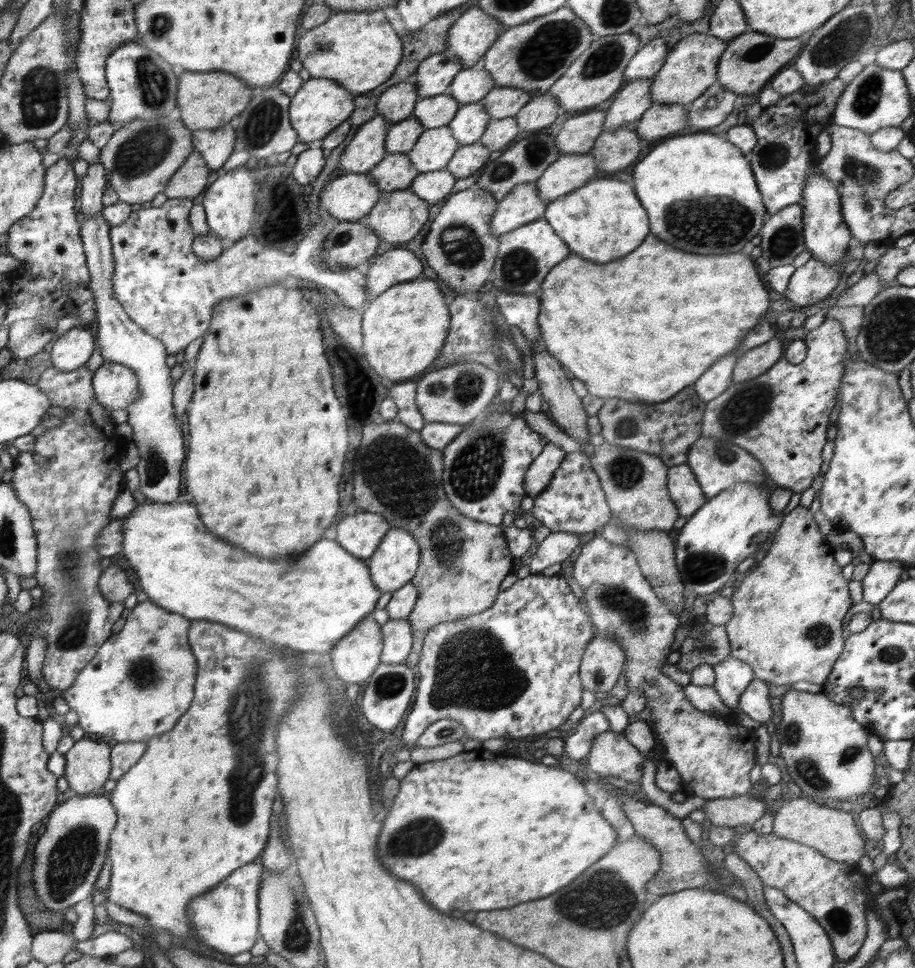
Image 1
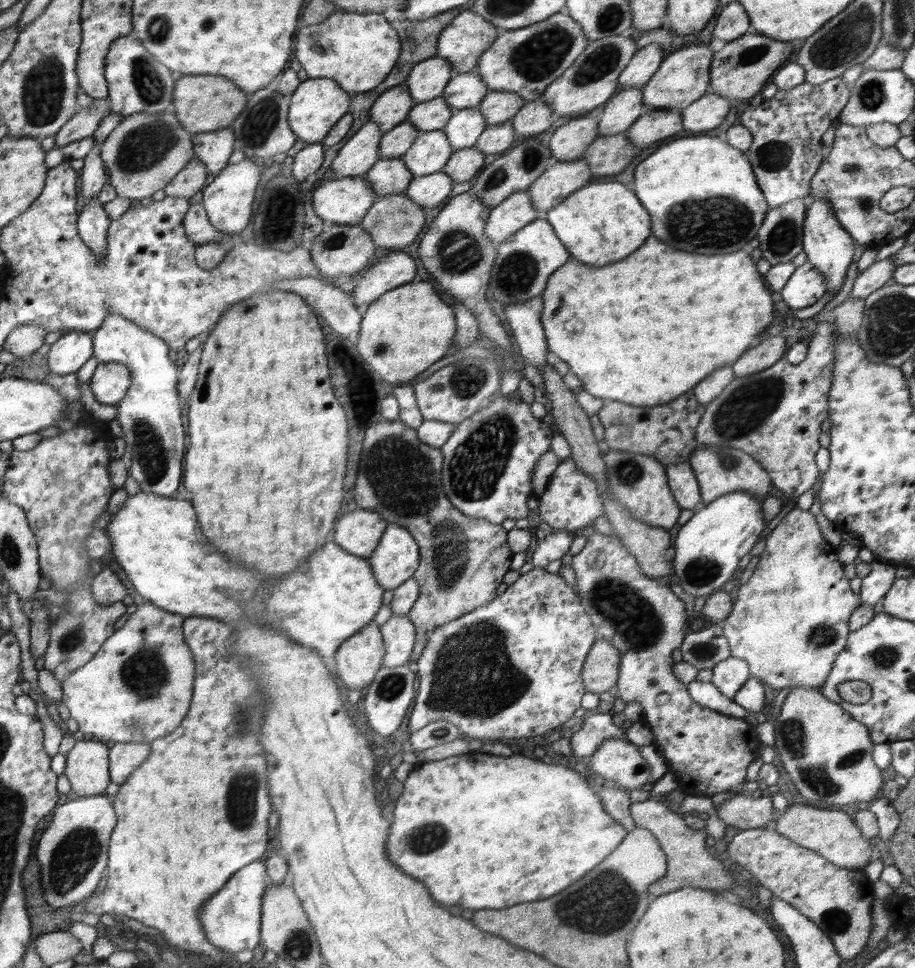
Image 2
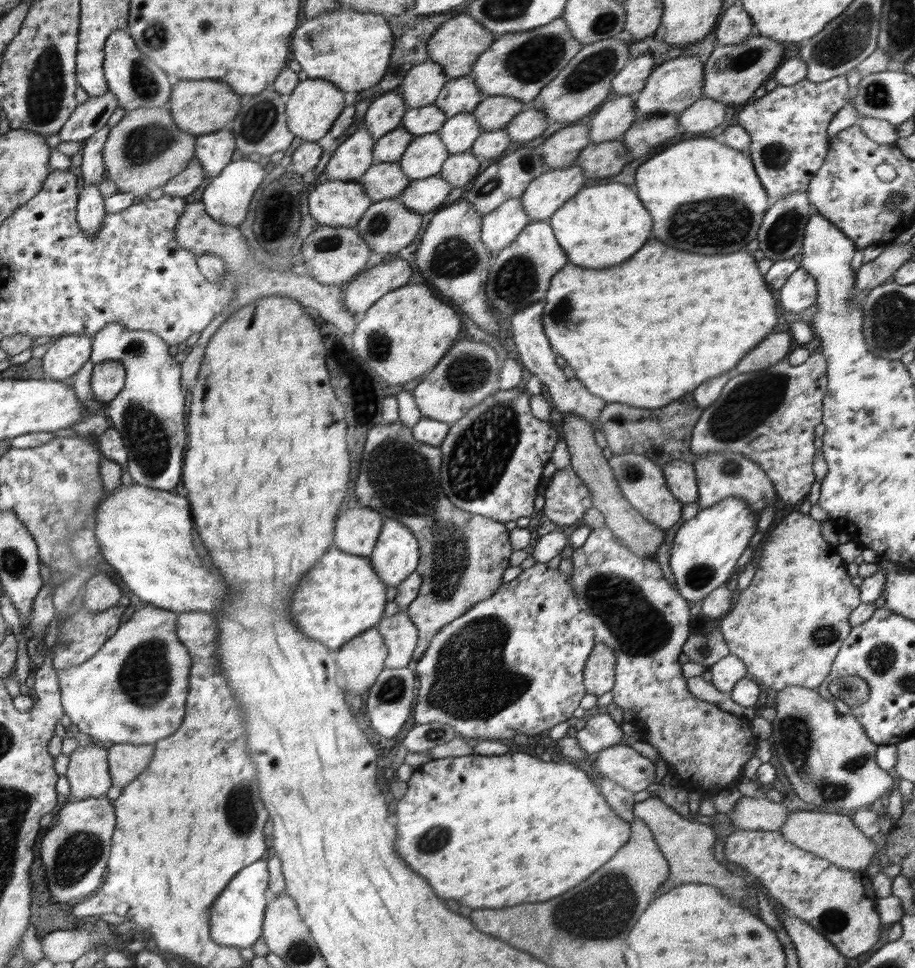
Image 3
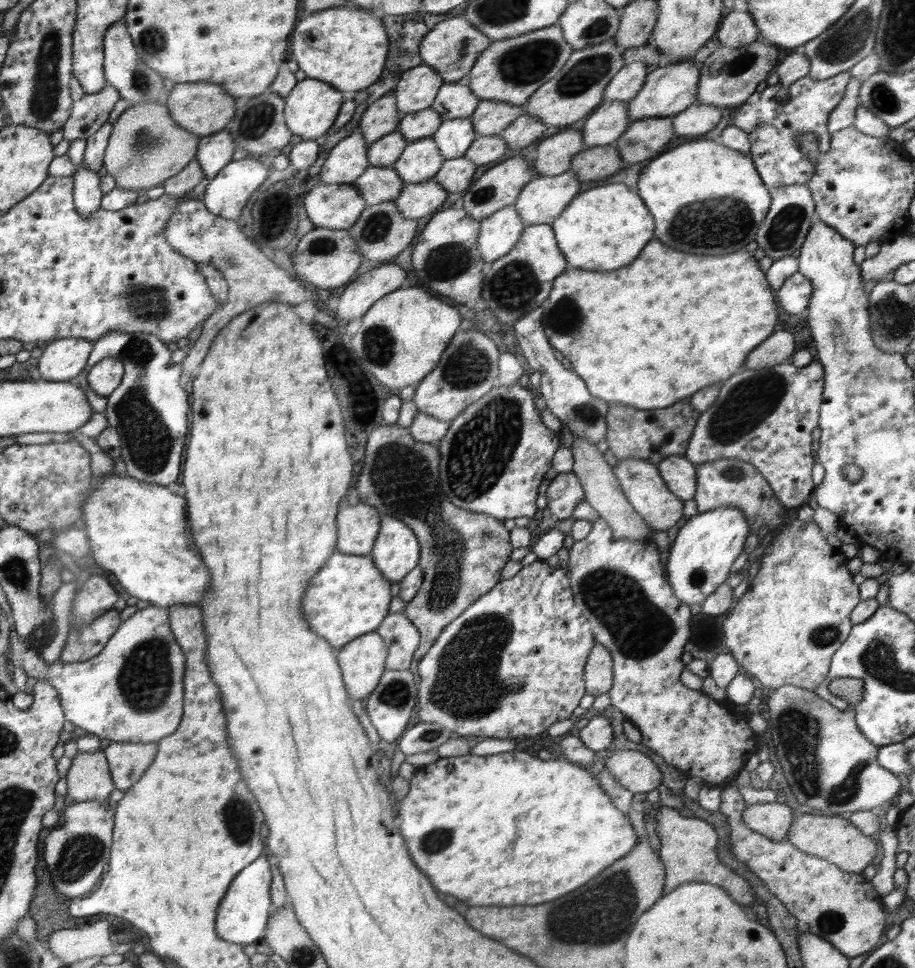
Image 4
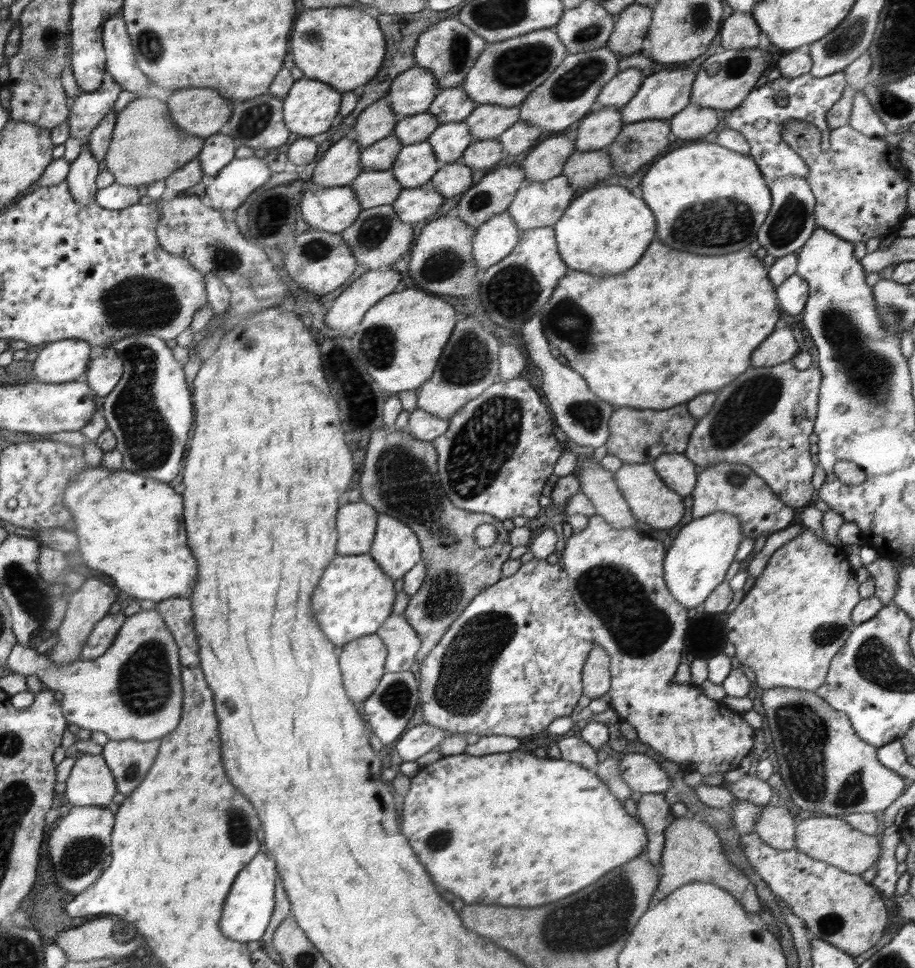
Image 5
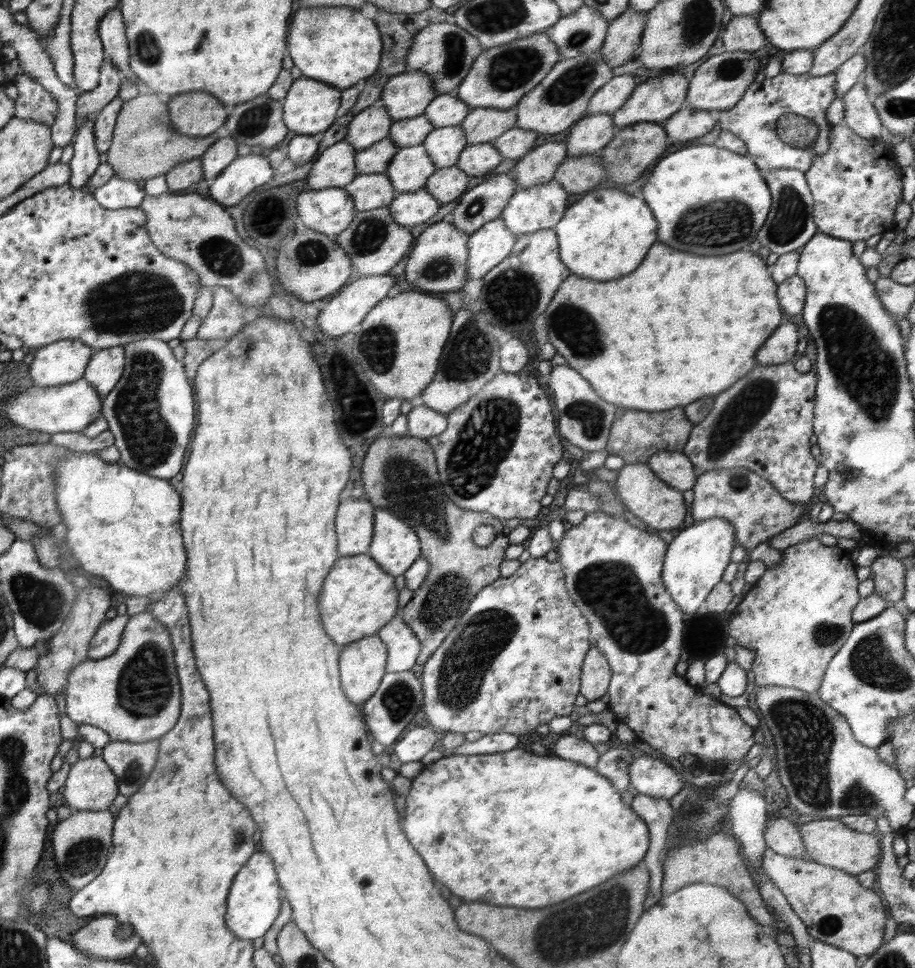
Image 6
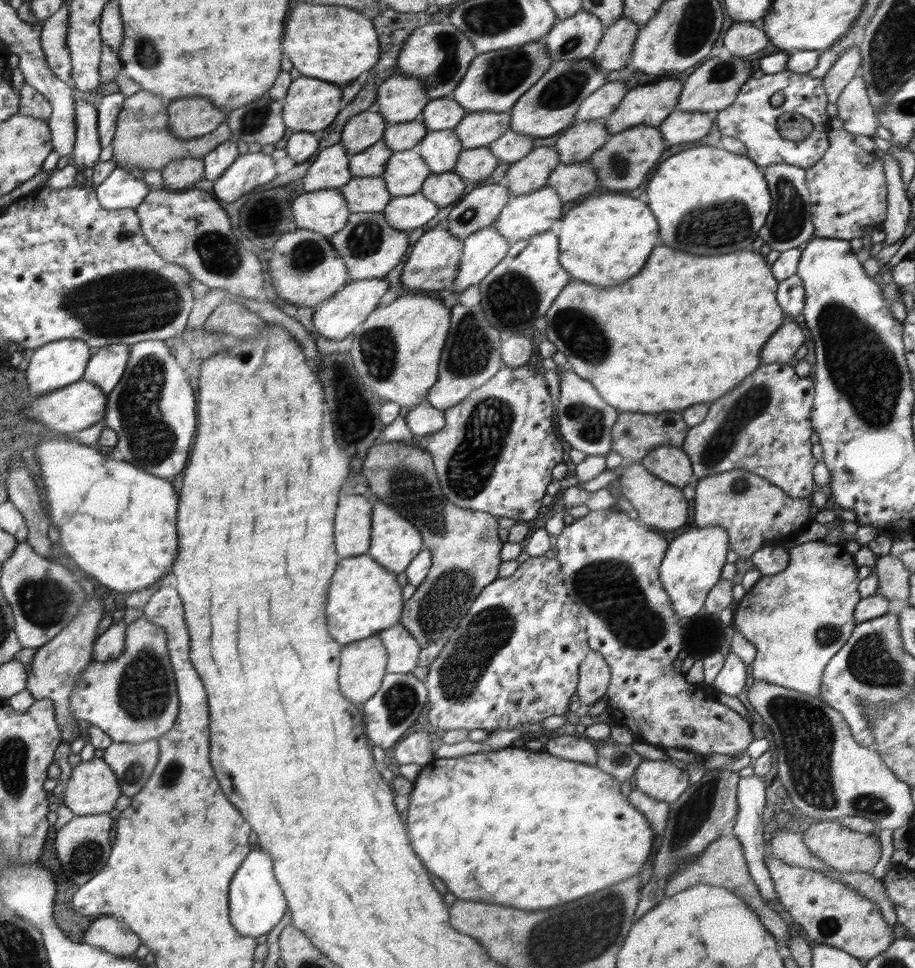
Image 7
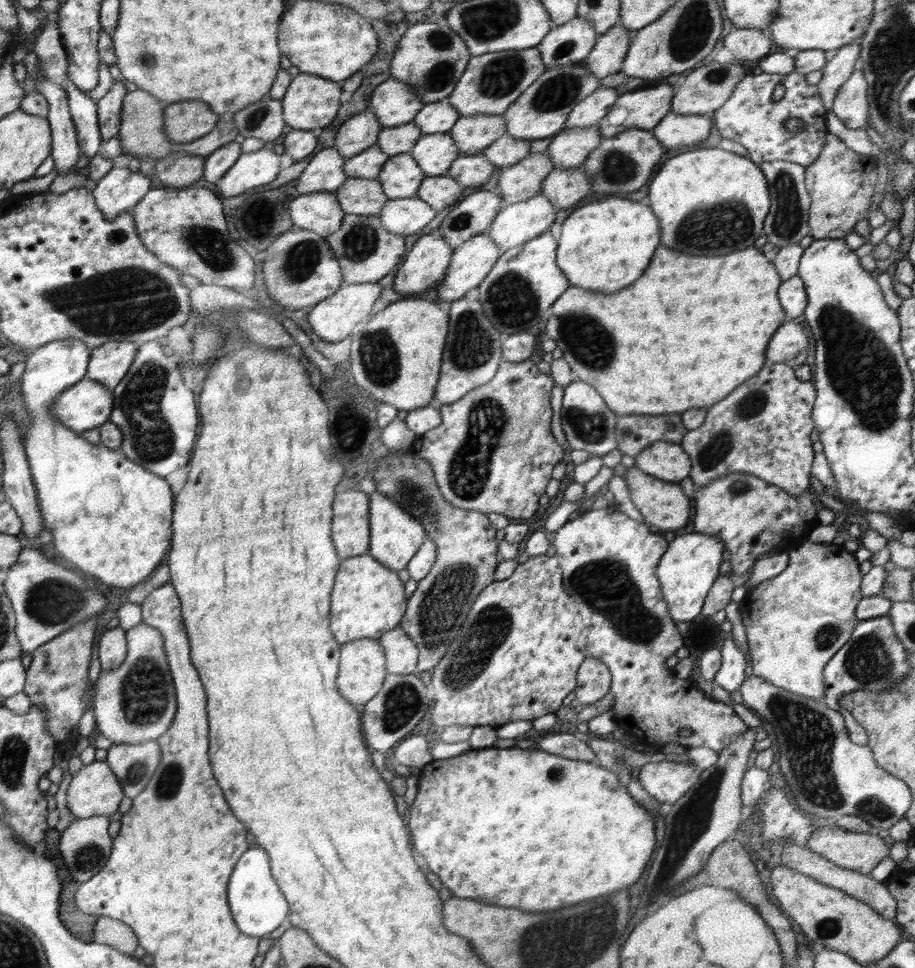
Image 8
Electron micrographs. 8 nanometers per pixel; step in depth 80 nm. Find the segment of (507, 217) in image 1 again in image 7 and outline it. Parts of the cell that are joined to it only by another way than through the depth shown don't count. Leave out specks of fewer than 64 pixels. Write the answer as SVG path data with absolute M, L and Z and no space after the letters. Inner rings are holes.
M494 224L465 238L452 291L462 293L468 286L478 284L509 250L509 240L498 232Z

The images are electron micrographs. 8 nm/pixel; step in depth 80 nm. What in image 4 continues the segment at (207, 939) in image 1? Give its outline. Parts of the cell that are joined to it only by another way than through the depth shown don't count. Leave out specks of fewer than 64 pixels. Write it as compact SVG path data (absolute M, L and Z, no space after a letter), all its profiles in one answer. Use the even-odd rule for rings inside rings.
M259 856L250 868L234 880L234 888L230 888L230 896L226 896L226 904L222 904L222 912L218 915L218 936L236 944L252 944L263 939L271 917L272 903L270 900L270 885L272 880L271 857Z

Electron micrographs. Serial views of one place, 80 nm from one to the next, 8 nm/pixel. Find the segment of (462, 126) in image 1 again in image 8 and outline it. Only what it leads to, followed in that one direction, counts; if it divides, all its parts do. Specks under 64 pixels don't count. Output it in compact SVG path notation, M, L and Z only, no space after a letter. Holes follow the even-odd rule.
M449 133L422 135L410 152L421 165L425 178L446 175L456 157L460 155Z

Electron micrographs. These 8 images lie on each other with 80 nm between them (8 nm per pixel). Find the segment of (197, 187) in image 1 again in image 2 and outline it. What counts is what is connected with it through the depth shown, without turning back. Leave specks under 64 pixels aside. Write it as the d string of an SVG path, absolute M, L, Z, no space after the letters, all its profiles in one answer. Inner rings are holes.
M194 156L188 166L171 183L168 183L163 191L166 196L181 196L189 199L204 188L206 178L208 178L208 172L205 164Z

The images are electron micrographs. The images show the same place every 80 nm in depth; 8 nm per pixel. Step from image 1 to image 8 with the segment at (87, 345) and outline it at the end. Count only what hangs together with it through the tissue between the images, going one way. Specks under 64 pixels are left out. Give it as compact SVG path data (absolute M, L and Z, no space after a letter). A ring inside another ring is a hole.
M58 339L28 352L25 371L20 378L21 391L29 409L31 423L22 442L36 487L44 529L52 530L54 544L60 556L66 556L68 562L90 572L108 586L137 587L153 575L168 554L172 540L172 508L175 506L172 506L172 492L164 478L160 478L149 469L141 468L141 465L130 460L119 449L110 450L100 444L94 445L86 441L84 437L76 435L76 431L66 428L57 421L57 417L51 415L51 404L54 399L70 386L86 378L86 366L92 358L86 345L78 339ZM118 514L124 514L124 520L114 518Z

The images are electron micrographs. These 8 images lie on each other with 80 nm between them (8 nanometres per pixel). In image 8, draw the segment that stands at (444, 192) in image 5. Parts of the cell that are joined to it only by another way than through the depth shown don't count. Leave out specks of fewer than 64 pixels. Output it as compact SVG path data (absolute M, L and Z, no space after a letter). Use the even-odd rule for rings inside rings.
M444 175L425 178L417 196L433 205L437 211L444 211L446 207L452 208L458 198L462 196L462 190L460 183Z

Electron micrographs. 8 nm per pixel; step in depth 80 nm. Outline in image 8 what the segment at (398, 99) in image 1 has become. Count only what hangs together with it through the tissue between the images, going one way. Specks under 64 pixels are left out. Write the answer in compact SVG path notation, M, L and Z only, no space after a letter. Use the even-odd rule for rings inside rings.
M360 113L349 118L337 132L334 148L345 160L374 146L381 134L382 126L374 113Z

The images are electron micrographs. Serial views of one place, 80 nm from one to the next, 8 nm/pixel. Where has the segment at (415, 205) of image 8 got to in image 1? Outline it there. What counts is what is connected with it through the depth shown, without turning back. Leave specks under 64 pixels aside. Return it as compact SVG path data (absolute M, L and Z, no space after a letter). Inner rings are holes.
M445 169L428 172L419 174L410 190L428 202L428 205L433 205L439 200L446 199L453 192L456 180L457 178Z

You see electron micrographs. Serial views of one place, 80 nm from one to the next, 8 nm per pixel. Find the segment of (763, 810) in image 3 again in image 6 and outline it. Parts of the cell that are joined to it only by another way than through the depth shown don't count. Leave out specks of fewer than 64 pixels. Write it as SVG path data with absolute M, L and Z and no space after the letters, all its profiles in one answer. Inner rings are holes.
M774 817L765 824L764 842L768 848L778 854L799 859L808 859L805 856L805 848L799 829L786 819L786 817Z

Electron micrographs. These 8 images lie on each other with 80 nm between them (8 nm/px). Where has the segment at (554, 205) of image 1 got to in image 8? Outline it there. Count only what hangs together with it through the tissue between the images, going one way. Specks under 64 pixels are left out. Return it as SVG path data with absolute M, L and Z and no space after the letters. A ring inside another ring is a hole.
M610 195L601 200L592 201L574 211L562 222L560 239L557 242L557 265L566 275L570 287L580 287L586 291L594 292L618 292L638 280L646 266L650 264L650 258L660 244L660 226L658 218L648 206L634 202L634 200L622 200Z

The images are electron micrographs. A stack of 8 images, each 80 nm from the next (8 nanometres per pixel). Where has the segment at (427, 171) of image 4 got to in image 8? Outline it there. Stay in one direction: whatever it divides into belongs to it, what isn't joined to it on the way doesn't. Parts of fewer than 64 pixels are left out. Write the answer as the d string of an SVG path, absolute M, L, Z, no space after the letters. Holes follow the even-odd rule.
M410 151L389 157L377 177L381 182L385 195L390 199L416 197L425 181L421 165L415 160Z

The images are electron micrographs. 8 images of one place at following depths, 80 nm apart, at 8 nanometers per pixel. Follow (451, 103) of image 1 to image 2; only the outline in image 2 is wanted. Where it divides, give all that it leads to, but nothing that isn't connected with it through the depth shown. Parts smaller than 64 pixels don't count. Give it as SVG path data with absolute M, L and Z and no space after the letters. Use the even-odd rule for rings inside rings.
M438 97L422 104L415 104L409 113L408 121L417 128L419 133L435 131L446 126L452 113L452 110L446 106L446 102Z

